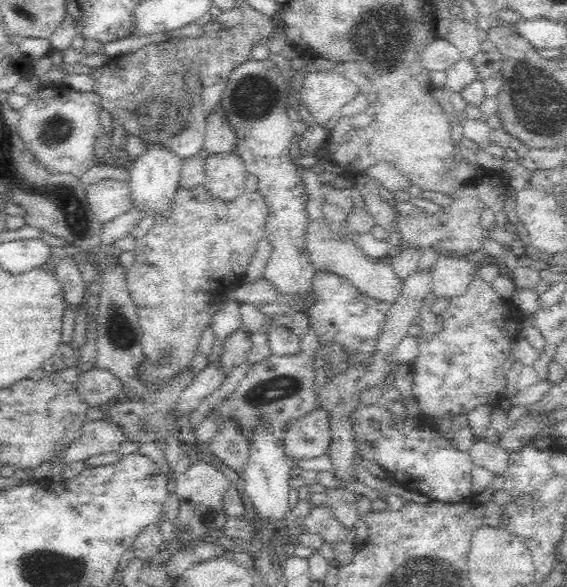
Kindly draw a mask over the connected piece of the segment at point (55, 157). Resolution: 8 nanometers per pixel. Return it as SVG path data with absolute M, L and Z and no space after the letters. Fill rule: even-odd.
M66 84L53 88L40 87L30 95L28 103L20 111L18 132L32 155L43 166L46 166L49 172L72 174L80 178L96 166L92 163L92 156L94 156L92 146L94 146L94 138L100 134L100 110L102 110L102 105L99 104L93 93L77 91Z

